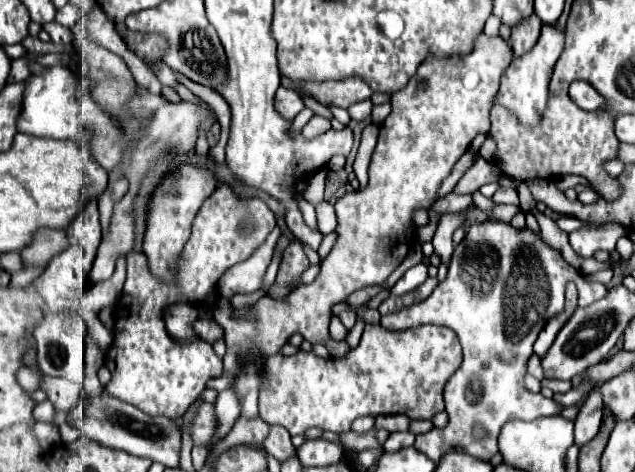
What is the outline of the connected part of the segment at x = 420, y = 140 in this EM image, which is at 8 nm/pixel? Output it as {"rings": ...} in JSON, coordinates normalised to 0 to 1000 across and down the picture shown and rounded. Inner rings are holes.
{"rings":[[[757,70],[751,74],[751,91],[739,117],[710,117],[701,125],[679,117],[676,125],[669,125],[669,133],[663,133],[657,159],[650,159],[650,167],[638,180],[638,189],[622,193],[616,201],[616,239],[609,244],[597,278],[597,299],[581,350],[578,396],[569,405],[550,405],[528,426],[531,511],[515,549],[506,557],[502,587],[487,604],[471,604],[446,638],[427,629],[411,629],[408,638],[402,638],[392,650],[392,659],[398,659],[398,684],[392,684],[392,676],[367,676],[370,650],[357,633],[345,633],[342,650],[335,650],[335,676],[354,697],[354,731],[357,731],[357,748],[351,756],[354,790],[367,794],[370,786],[380,782],[380,769],[392,769],[398,752],[417,752],[420,761],[439,748],[439,739],[461,706],[477,710],[477,718],[483,718],[487,727],[509,727],[524,756],[543,756],[550,748],[550,731],[531,727],[518,714],[521,650],[528,642],[543,638],[546,625],[562,612],[572,612],[578,604],[603,604],[609,587],[638,549],[654,498],[650,489],[657,485],[657,477],[650,472],[650,447],[679,439],[698,379],[713,362],[720,337],[739,316],[739,303],[754,282],[770,282],[773,269],[770,235],[786,193],[786,167],[805,129],[808,129],[808,104],[792,78],[786,74],[767,78],[764,70]]]}

